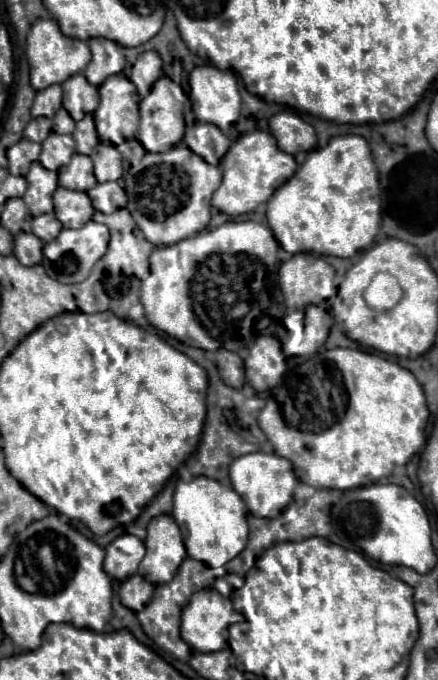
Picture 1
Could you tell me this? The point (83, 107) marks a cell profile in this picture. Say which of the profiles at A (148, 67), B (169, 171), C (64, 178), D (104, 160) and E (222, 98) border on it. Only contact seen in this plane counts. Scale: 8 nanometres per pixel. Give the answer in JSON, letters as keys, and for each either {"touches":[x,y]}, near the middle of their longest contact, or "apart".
{"A":"apart","B":"apart","C":"apart","D":"apart","E":"apart"}

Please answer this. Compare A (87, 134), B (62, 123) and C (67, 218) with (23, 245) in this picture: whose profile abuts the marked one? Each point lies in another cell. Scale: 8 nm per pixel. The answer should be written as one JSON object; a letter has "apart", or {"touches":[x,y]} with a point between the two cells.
{"A":"apart","B":"apart","C":"apart"}

